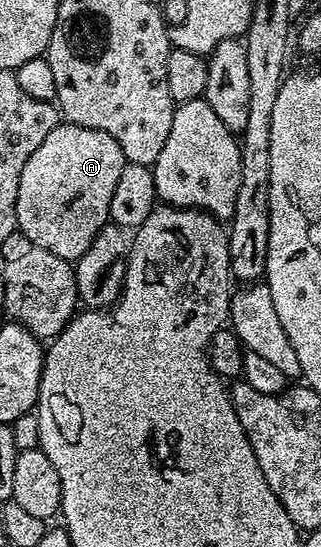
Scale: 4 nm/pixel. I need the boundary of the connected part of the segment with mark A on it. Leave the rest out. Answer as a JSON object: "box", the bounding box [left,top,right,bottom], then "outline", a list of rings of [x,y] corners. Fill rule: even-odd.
{"box":[16,122,126,261],"outline":[[[59,122],[48,137],[28,157],[24,164],[24,173],[20,173],[20,185],[16,193],[17,230],[30,243],[40,249],[48,249],[48,253],[56,253],[56,257],[67,261],[76,261],[92,245],[96,233],[105,223],[110,222],[110,206],[112,205],[112,192],[116,189],[116,181],[120,172],[126,168],[126,158],[108,133],[100,133],[100,129],[88,129],[75,123]]]}

